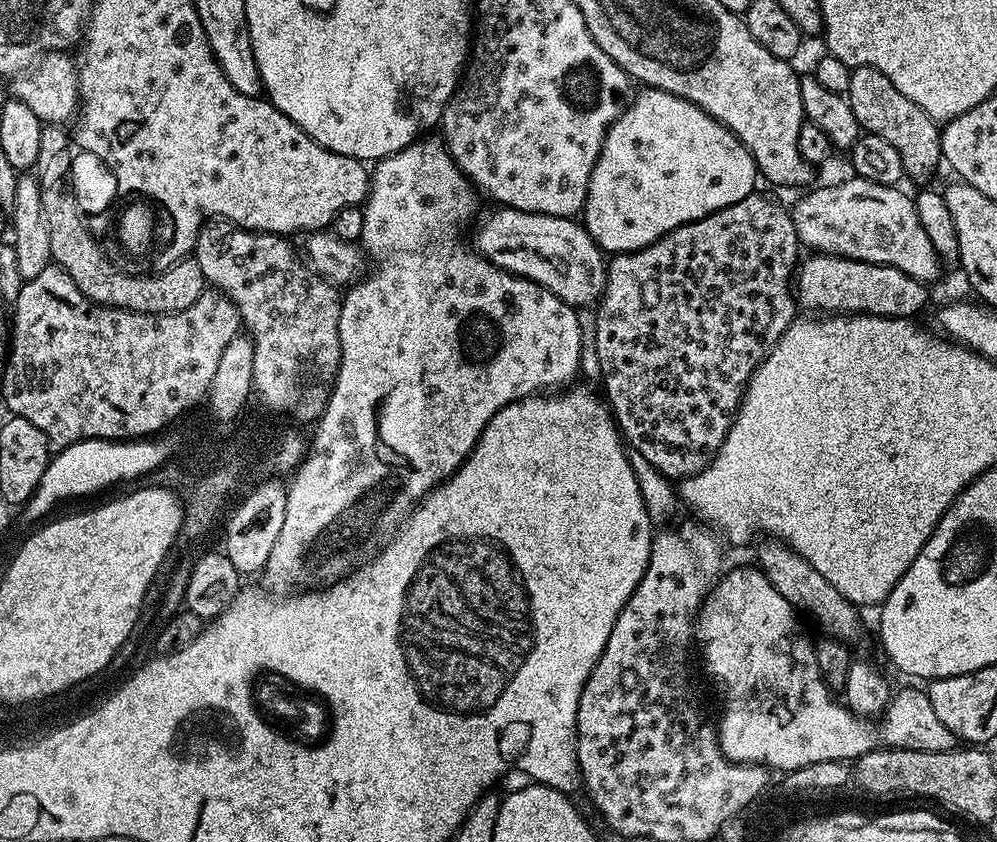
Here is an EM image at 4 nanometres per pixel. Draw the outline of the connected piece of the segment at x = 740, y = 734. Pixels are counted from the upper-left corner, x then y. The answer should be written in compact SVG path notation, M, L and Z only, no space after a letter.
M759 567L752 568L732 568L723 573L715 586L708 591L708 597L705 598L703 604L700 605L699 612L694 616L694 640L698 645L700 643L700 652L704 655L704 664L708 667L708 672L714 679L720 683L720 692L724 695L724 713L720 716L720 724L718 723L718 739L720 741L720 749L726 759L731 760L734 764L750 764L753 766L763 766L769 770L782 772L781 774L789 774L800 767L810 766L811 763L822 762L823 760L837 760L843 762L855 762L861 756L871 752L873 748L881 744L885 748L905 748L906 750L930 750L931 752L949 752L952 748L957 747L958 741L955 734L946 726L942 726L942 722L938 718L938 714L934 714L934 706L930 706L930 702L926 699L925 693L920 692L916 688L904 688L895 693L892 701L888 703L888 708L879 717L880 732L875 728L873 721L868 718L861 718L854 713L849 712L847 707L839 699L831 700L830 690L824 684L822 674L818 670L818 662L814 662L814 650L812 649L813 641L807 640L802 633L796 632L796 619L798 613L792 607L790 602L786 602L786 598L782 598L782 594L778 594L778 590L774 590L774 586L770 582L770 578L766 578L766 574L760 571Z

